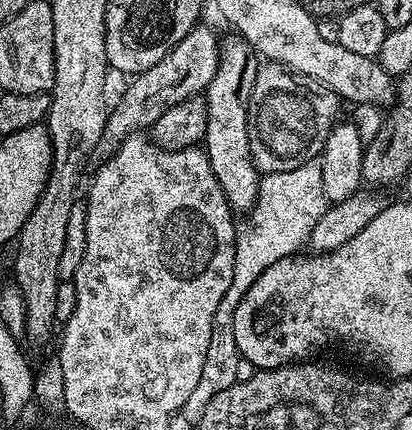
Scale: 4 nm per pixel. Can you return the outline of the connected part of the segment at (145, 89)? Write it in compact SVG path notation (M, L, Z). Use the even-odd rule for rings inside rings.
M205 23L195 25L191 33L184 35L184 39L180 39L180 43L176 43L164 59L160 59L160 63L148 67L148 71L137 74L131 80L134 82L123 91L118 106L109 110L106 137L121 139L137 131L149 130L156 119L168 111L168 107L176 107L176 103L201 94L212 83L212 75L216 75L219 56L220 40L217 35Z

